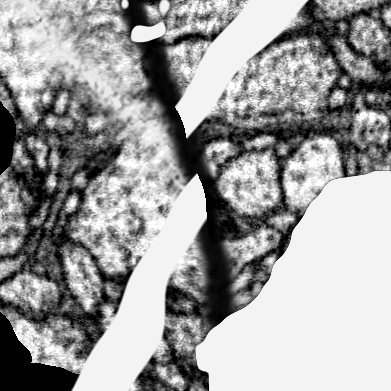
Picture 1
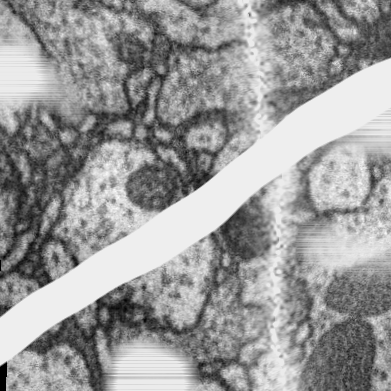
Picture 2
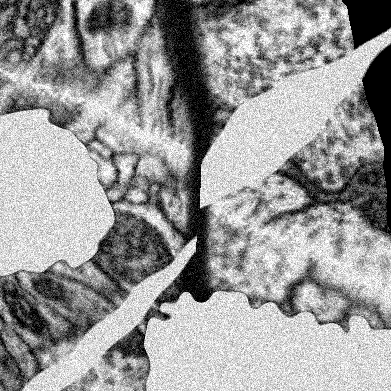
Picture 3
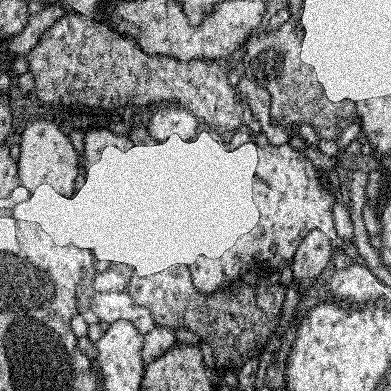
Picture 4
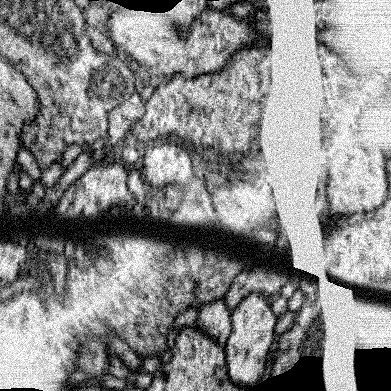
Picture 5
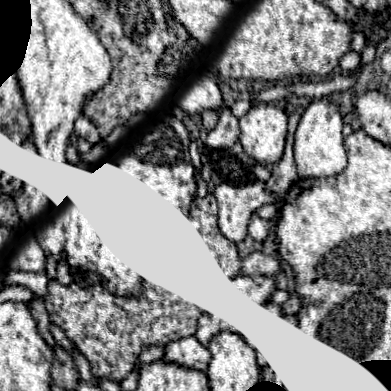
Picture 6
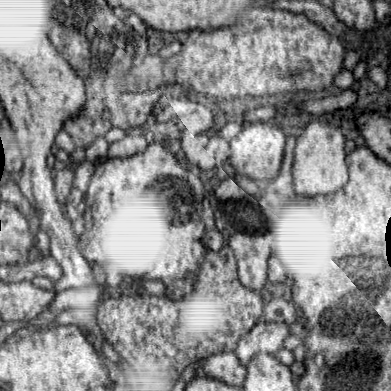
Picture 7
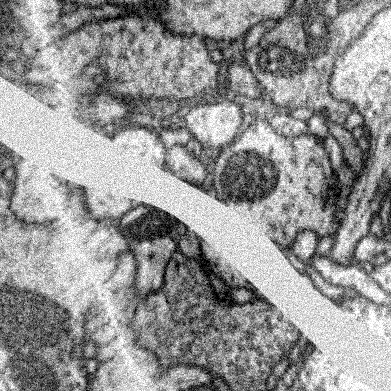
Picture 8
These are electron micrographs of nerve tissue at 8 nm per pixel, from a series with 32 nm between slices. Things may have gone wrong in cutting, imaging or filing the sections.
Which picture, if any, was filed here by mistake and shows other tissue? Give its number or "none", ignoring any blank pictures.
3

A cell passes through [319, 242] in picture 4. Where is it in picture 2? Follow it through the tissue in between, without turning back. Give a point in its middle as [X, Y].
[58, 262]

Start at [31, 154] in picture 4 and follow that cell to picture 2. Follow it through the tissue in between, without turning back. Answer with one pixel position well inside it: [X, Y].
[341, 183]

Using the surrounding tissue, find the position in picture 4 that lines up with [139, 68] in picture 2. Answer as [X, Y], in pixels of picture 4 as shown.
[257, 80]

